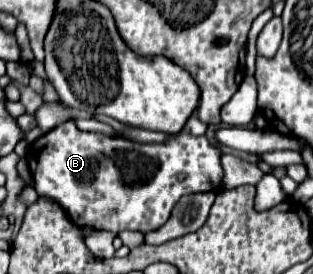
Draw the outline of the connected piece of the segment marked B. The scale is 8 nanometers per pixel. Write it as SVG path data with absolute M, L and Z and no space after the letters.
M72 119L44 133L30 145L28 167L32 171L36 193L60 203L60 207L78 227L94 225L96 229L106 229L112 233L126 229L140 233L156 231L168 221L176 201L180 201L182 195L216 189L220 191L222 179L220 151L212 147L204 135L192 137L181 133L160 145L136 145L134 141L110 139L99 132L80 131Z

